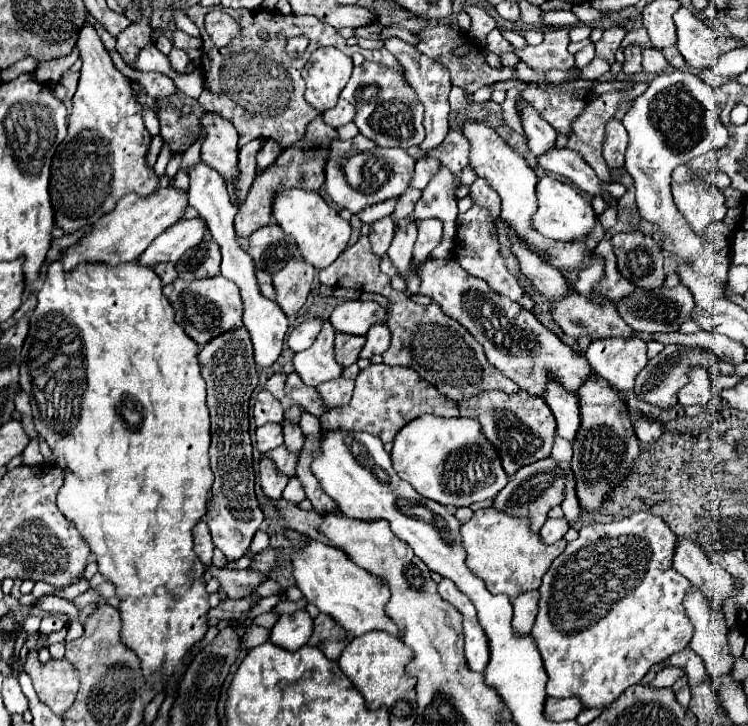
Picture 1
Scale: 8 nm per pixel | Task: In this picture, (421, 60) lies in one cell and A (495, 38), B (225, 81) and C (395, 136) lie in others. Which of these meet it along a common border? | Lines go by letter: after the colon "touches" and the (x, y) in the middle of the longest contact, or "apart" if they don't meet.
A: apart
B: touches (395, 58)
C: touches (421, 105)

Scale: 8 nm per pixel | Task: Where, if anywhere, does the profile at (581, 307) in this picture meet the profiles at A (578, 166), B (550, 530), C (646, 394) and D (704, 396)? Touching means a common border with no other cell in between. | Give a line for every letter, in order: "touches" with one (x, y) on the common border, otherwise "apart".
A: apart
B: apart
C: apart
D: apart

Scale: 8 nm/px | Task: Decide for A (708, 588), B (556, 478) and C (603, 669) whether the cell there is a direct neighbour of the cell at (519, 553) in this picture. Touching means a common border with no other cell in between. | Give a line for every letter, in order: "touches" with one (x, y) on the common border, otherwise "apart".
A: apart
B: touches (517, 517)
C: touches (550, 565)

